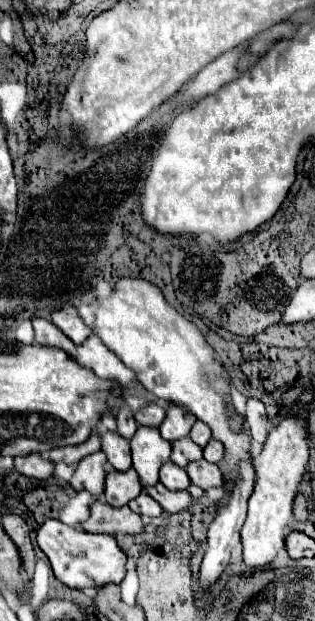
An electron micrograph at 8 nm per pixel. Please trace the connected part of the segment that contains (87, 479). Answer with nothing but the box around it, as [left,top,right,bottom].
[71,450,107,500]

